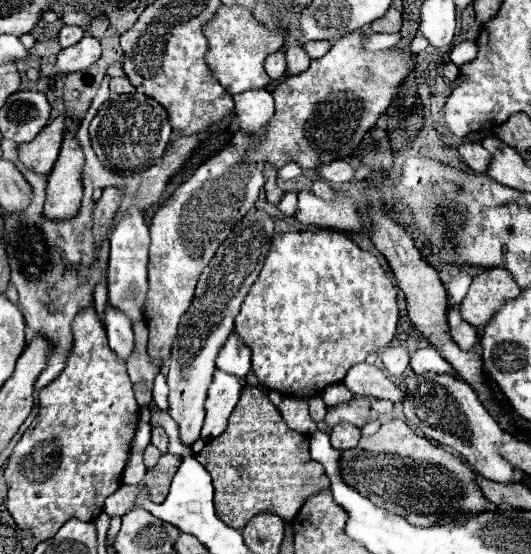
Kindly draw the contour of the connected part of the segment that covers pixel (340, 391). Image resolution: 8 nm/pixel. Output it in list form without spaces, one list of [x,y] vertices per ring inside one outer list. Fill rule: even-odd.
[[[344,383],[330,385],[330,387],[326,387],[324,393],[322,393],[322,399],[324,399],[324,403],[326,403],[328,407],[338,405],[338,403],[346,403],[346,401],[350,401],[352,397],[354,397],[354,395],[348,391],[348,387],[344,387]]]

